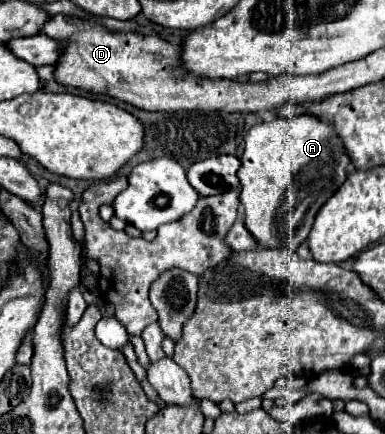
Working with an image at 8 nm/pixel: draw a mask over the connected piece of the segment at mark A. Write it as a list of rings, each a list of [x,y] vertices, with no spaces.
[[[312,113],[296,117],[276,115],[272,121],[254,125],[246,133],[240,161],[240,201],[248,231],[262,247],[290,251],[308,237],[320,207],[338,191],[352,167],[334,123]]]

